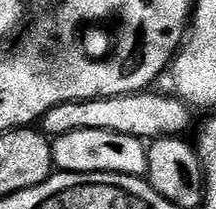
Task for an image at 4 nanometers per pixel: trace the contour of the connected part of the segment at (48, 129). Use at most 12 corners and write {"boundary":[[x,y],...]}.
{"boundary":[[177,96],[65,102],[44,115],[51,139],[88,128],[143,140],[185,135]]}

